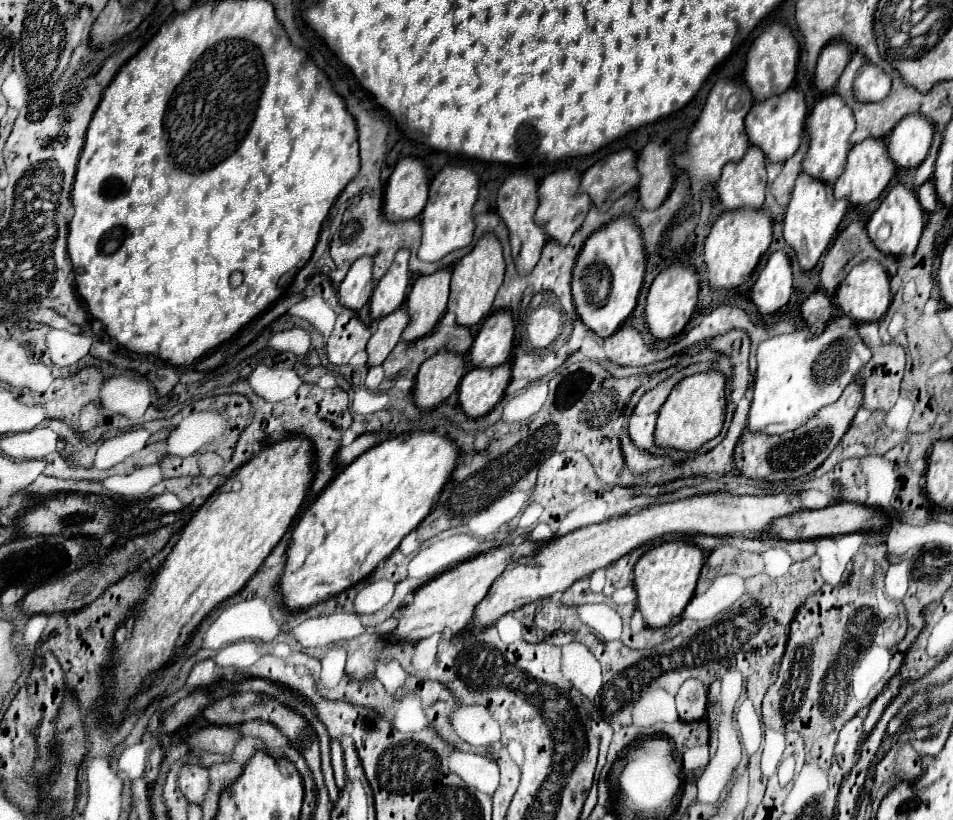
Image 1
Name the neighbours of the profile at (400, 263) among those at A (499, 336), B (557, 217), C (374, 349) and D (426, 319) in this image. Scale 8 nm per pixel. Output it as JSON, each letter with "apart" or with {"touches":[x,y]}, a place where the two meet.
{"A":"apart","B":"apart","C":{"touches":[391,311]},"D":{"touches":[409,289]}}

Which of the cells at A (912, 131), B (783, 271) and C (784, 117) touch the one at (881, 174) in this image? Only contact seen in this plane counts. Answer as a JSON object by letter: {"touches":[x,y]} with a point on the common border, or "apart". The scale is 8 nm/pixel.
{"A":{"touches":[889,154]},"B":"apart","C":"apart"}

